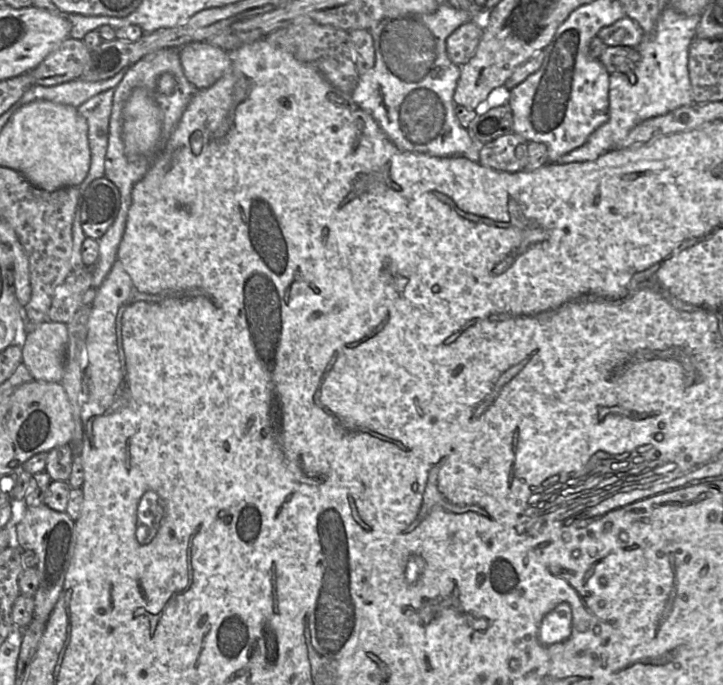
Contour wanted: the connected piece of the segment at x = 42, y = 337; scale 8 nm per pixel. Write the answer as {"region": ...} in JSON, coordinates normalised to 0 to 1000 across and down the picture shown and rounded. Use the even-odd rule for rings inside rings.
{"region":[[[64,469],[26,496],[30,530],[47,555],[84,558],[94,504],[93,474]]]}

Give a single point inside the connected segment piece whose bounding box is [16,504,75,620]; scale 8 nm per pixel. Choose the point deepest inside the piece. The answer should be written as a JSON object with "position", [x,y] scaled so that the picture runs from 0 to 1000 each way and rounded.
{"position":[68,780]}

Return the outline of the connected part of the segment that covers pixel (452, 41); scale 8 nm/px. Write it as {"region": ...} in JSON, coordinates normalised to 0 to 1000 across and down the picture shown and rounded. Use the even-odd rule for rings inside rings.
{"region":[[[650,31],[627,45],[617,58],[617,74],[624,91],[639,96],[657,77],[668,51],[668,31]]]}

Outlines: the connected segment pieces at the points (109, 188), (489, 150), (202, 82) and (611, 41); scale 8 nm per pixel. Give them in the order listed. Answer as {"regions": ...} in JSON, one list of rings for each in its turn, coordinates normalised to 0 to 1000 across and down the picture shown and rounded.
{"regions":[[[[145,257],[129,263],[112,282],[108,296],[118,345],[140,347],[159,323],[166,299],[167,283],[155,264]]],[[[708,193],[665,213],[663,238],[687,250],[715,253],[729,239],[729,215],[730,206]]],[[[266,61],[249,70],[249,91],[259,117],[272,130],[297,123],[320,98],[320,77],[288,61]]],[[[869,23],[828,44],[826,54],[841,67],[881,69],[892,55],[887,38]]]]}

